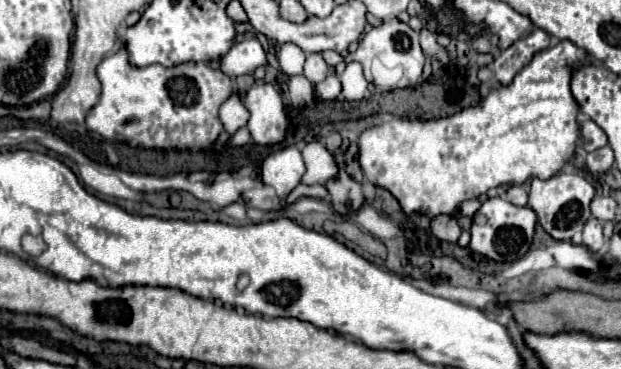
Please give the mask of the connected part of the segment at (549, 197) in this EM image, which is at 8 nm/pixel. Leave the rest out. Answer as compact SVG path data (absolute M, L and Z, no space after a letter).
M560 173L552 179L532 179L528 193L528 207L536 211L542 229L560 241L570 241L574 235L582 233L584 223L590 217L590 201L594 197L594 185L584 175Z

